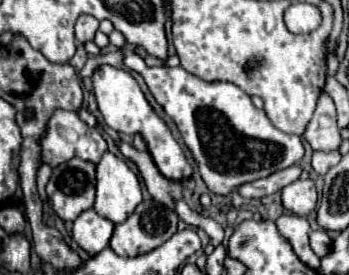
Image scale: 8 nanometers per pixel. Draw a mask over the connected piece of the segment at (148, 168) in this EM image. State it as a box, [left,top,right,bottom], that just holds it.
[116,141,182,207]

